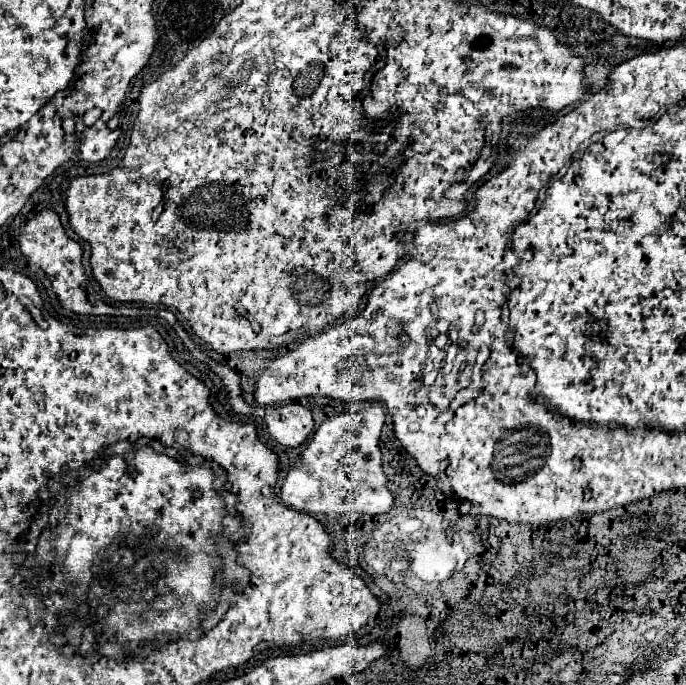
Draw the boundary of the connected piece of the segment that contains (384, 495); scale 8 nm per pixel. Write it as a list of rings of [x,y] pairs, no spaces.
[[[379,402],[352,403],[350,409],[326,420],[313,435],[307,448],[301,454],[301,462],[295,464],[281,486],[281,500],[307,514],[325,514],[327,516],[348,516],[350,514],[383,514],[393,506],[393,494],[387,490],[387,478],[381,472],[381,452],[377,446],[377,438],[381,434],[381,426],[385,422],[385,412]]]

